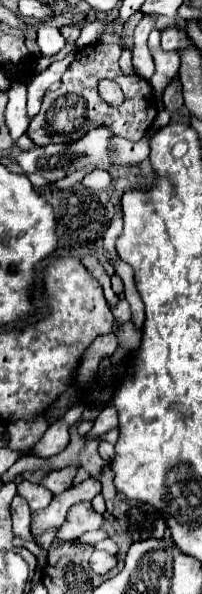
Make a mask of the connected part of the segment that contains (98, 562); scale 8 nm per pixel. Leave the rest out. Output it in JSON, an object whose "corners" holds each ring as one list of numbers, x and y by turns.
{"corners":[[94,551,92,557,90,557,90,567,98,575,106,575,110,569,116,567,116,563,118,563,116,557,106,553,106,551]]}

